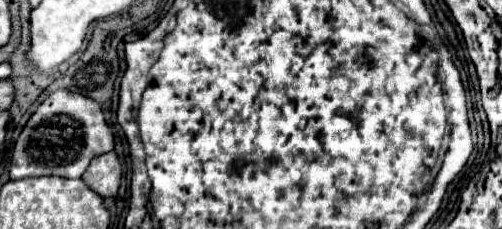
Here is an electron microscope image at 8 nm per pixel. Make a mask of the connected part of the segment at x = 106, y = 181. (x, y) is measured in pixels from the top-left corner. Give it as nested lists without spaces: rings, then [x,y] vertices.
[[[111,151],[107,155],[99,155],[99,159],[91,161],[91,167],[83,173],[83,181],[101,197],[115,197],[121,181],[121,163],[117,155]]]

